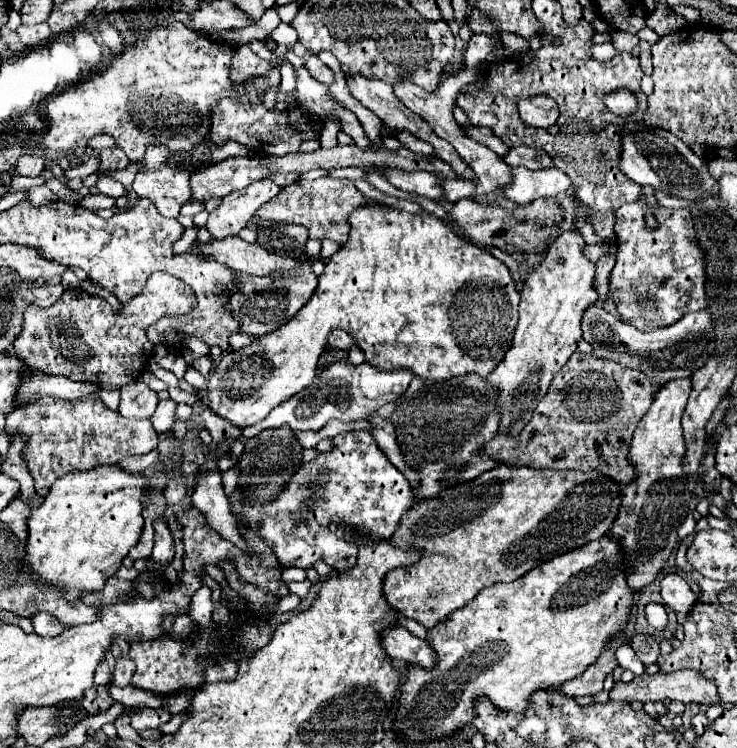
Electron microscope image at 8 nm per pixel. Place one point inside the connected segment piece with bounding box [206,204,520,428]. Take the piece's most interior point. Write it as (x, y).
(413, 294)

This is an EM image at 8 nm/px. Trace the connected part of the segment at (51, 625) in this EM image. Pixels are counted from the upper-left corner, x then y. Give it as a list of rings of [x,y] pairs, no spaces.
[[[44,612],[32,616],[32,624],[34,624],[34,632],[38,636],[58,636],[64,630],[64,626],[54,616],[44,614]]]

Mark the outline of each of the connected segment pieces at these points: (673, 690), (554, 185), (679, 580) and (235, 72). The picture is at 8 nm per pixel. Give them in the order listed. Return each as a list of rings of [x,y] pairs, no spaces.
[[[680,670],[680,672],[672,672],[672,674],[642,674],[642,676],[636,676],[630,684],[624,684],[624,682],[616,682],[612,692],[610,692],[610,698],[612,700],[640,700],[640,702],[664,702],[664,700],[680,700],[684,704],[688,702],[698,702],[698,704],[704,704],[704,706],[710,706],[710,704],[718,704],[720,698],[718,698],[718,690],[714,686],[714,682],[710,682],[708,678],[704,678],[702,674],[694,672],[694,670]]]
[[[518,166],[518,168],[512,168],[512,182],[504,188],[504,192],[516,204],[518,202],[530,204],[538,198],[550,198],[570,188],[574,188],[570,184],[570,178],[554,166],[546,170],[536,170],[536,172],[530,172]]]
[[[668,574],[662,580],[662,600],[664,606],[670,606],[676,612],[690,612],[696,602],[696,594],[690,590],[688,582],[682,576]]]
[[[238,46],[238,50],[234,52],[232,58],[232,72],[230,72],[230,80],[234,84],[242,84],[242,82],[250,82],[250,78],[258,76],[258,74],[268,74],[268,70],[272,70],[276,64],[262,60],[260,56],[256,56],[250,46]]]

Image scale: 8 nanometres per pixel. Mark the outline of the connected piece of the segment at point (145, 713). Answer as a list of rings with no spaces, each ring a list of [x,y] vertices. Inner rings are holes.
[[[144,708],[142,712],[132,712],[130,710],[130,716],[132,716],[132,726],[136,730],[146,730],[146,728],[158,728],[162,726],[164,722],[170,720],[170,712],[166,708]]]

